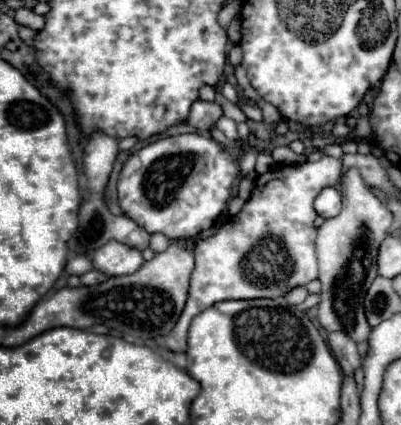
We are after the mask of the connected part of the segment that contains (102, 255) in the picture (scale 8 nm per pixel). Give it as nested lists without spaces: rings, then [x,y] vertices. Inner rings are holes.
[[[111,241],[93,251],[93,269],[105,275],[129,275],[143,265],[139,249]]]

